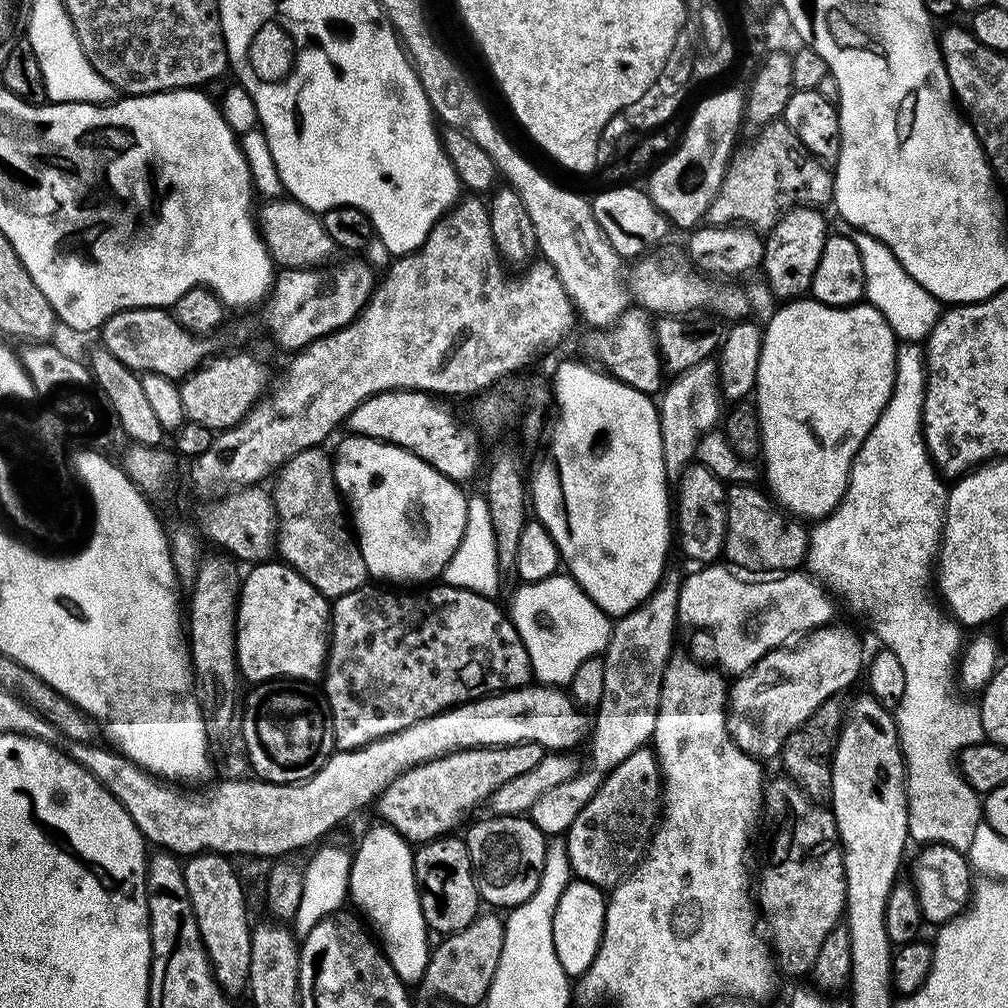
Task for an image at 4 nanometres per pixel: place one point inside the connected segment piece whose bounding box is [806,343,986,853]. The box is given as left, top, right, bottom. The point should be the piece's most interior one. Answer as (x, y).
(877, 550)

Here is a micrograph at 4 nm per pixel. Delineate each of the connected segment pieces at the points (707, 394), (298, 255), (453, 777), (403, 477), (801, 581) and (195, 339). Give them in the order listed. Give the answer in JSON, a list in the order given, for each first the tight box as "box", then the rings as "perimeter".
[{"box":[658,358,722,478],"perimeter":[[[709,358],[698,362],[698,366],[679,373],[673,380],[676,381],[672,385],[669,383],[659,393],[658,411],[660,413],[660,429],[662,430],[664,465],[669,477],[679,478],[696,460],[696,447],[700,439],[708,432],[713,431],[722,420],[720,373],[717,361]]]},{"box":[258,198,337,268],"perimeter":[[[268,198],[258,208],[260,237],[272,256],[273,265],[285,268],[315,268],[327,265],[332,255],[337,255],[336,243],[326,234],[323,219],[317,213],[291,198]]]},{"box":[374,744,545,846],"perimeter":[[[506,744],[503,748],[462,748],[458,752],[451,752],[436,760],[414,766],[394,778],[386,791],[376,797],[374,809],[376,808],[383,823],[393,828],[403,840],[413,846],[426,844],[429,840],[439,840],[441,836],[455,833],[456,827],[469,819],[468,812],[474,811],[480,803],[483,805],[488,802],[500,786],[533,769],[542,761],[545,753],[545,748],[537,744]]]},{"box":[334,436,468,586],"perimeter":[[[346,436],[334,451],[336,487],[350,509],[350,520],[369,577],[393,580],[396,586],[420,586],[423,580],[435,581],[443,577],[444,568],[450,562],[454,550],[458,550],[466,530],[468,496],[463,492],[464,488],[404,448],[370,437]]]},{"box":[676,562,836,673],"perimeter":[[[720,562],[700,566],[695,570],[697,572],[692,572],[689,576],[685,575],[681,579],[676,615],[683,627],[685,624],[688,628],[697,628],[700,631],[692,636],[693,650],[691,651],[695,659],[711,662],[721,673],[749,672],[767,652],[785,647],[791,641],[788,640],[791,636],[799,637],[801,634],[815,632],[817,628],[833,623],[832,615],[836,612],[835,606],[832,605],[833,597],[811,575],[803,571],[793,570],[787,574],[777,575],[775,578],[739,580],[735,576],[737,573],[731,567]]]},{"box":[102,308,210,382],"perimeter":[[[127,308],[111,316],[102,325],[103,332],[103,347],[108,348],[118,362],[137,374],[153,372],[179,382],[210,356],[208,344],[204,341],[207,339],[187,332],[171,311],[162,308]]]}]

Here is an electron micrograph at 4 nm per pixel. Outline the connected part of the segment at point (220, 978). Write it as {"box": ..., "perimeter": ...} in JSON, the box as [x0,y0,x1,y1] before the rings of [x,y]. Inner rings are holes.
{"box":[183,852,253,998],"perimeter":[[[197,852],[183,861],[184,881],[188,901],[198,922],[202,946],[212,963],[212,973],[224,995],[236,998],[248,987],[250,978],[250,946],[253,921],[248,921],[248,900],[244,888],[236,877],[236,868],[227,855],[219,852]]]}

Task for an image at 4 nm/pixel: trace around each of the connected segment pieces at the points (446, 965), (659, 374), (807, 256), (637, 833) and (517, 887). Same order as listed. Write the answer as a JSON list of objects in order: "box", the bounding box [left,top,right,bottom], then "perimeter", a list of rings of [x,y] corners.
[{"box":[422,915,505,1004],"perimeter":[[[477,915],[470,926],[460,932],[445,935],[440,945],[431,949],[424,971],[422,988],[432,996],[441,996],[452,1004],[476,1004],[488,995],[494,974],[498,970],[498,958],[504,945],[505,921],[496,916]]]},{"box":[584,306,666,393],"perimeter":[[[639,306],[627,308],[611,328],[588,330],[584,336],[584,352],[593,365],[639,392],[659,393],[665,383],[666,369],[662,363],[653,317]]]},{"box":[762,205,828,302],"perimeter":[[[797,205],[785,212],[778,223],[771,229],[764,240],[764,256],[762,260],[762,271],[764,270],[771,292],[778,298],[777,301],[789,302],[799,299],[811,291],[814,271],[818,268],[818,261],[822,256],[822,249],[828,237],[828,222],[817,208],[808,208]]]},{"box":[564,747,662,890],"perimeter":[[[649,747],[640,748],[608,773],[593,798],[569,826],[564,836],[567,858],[573,875],[603,890],[611,890],[621,883],[642,861],[662,810],[662,777],[655,753]]]},{"box":[462,814,549,910],"perimeter":[[[492,814],[488,818],[489,820],[480,820],[477,824],[469,823],[468,833],[463,833],[462,838],[468,844],[472,873],[481,901],[485,905],[493,904],[496,908],[511,910],[526,902],[526,898],[538,890],[549,841],[527,815]]]}]

